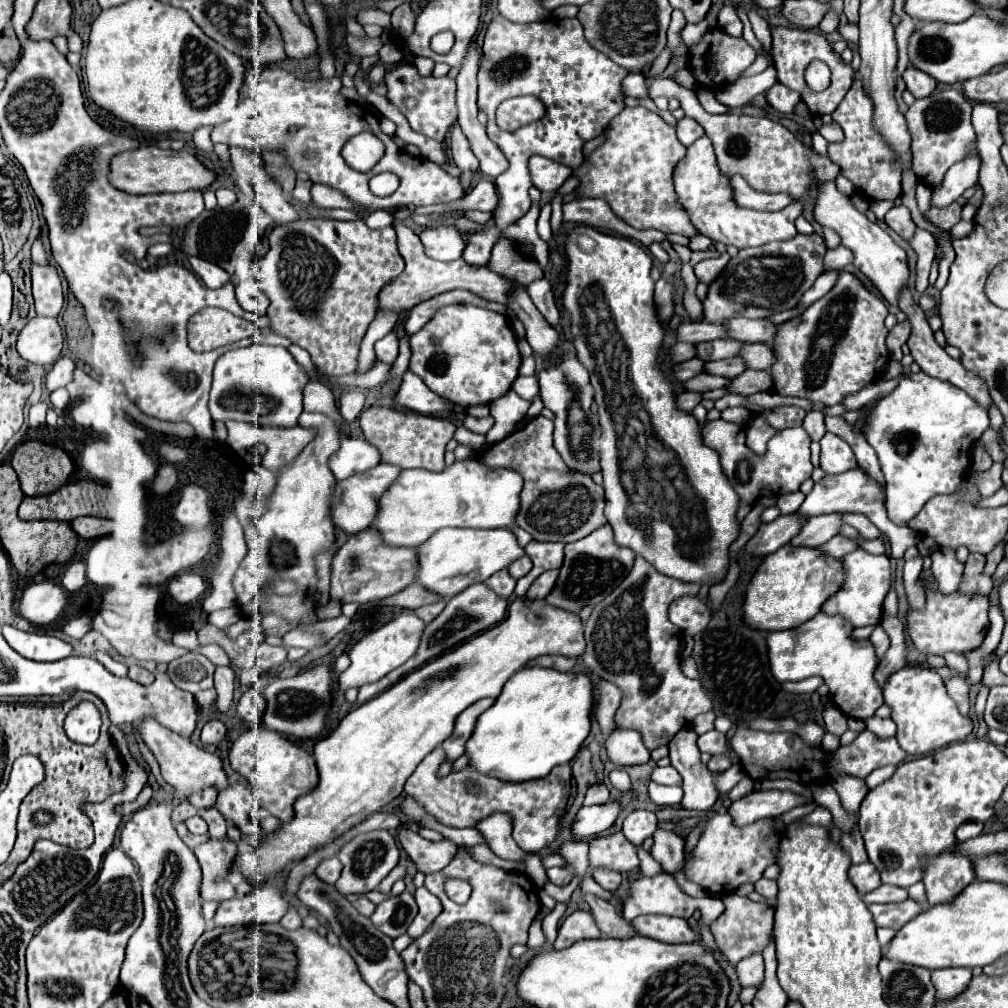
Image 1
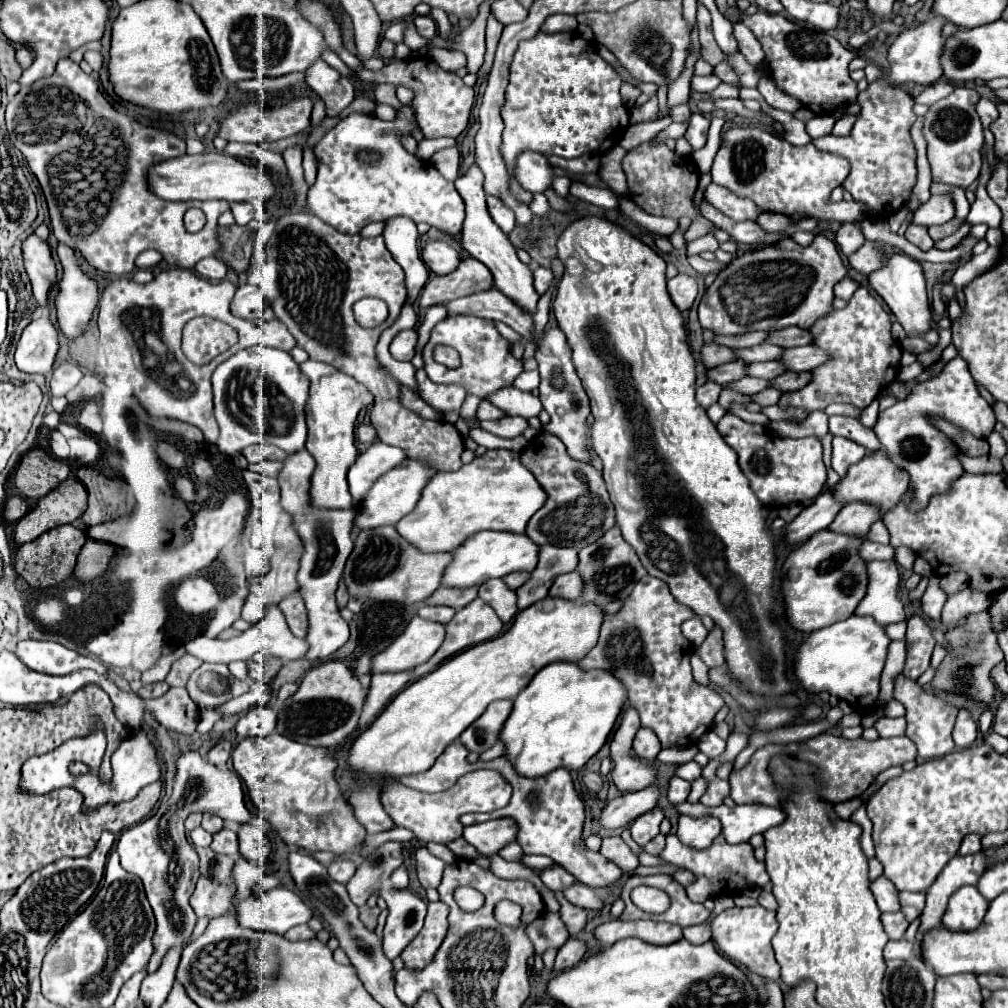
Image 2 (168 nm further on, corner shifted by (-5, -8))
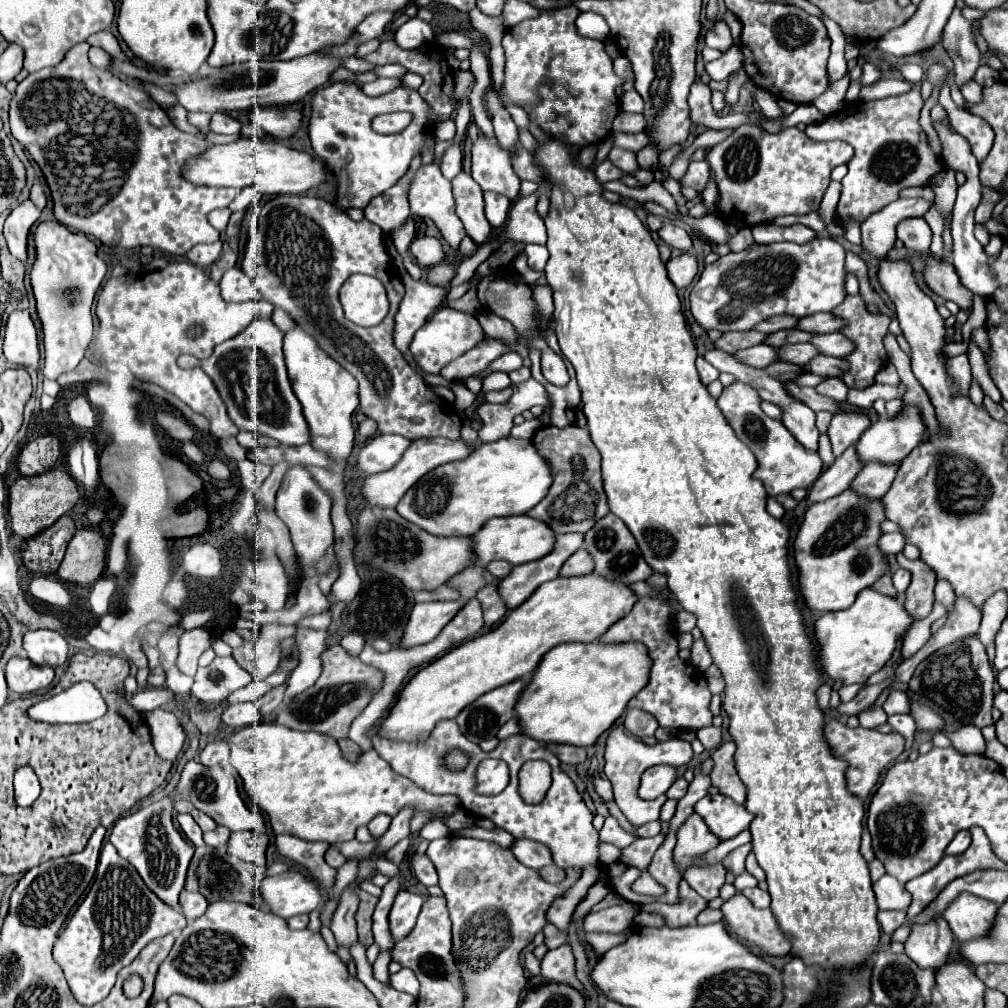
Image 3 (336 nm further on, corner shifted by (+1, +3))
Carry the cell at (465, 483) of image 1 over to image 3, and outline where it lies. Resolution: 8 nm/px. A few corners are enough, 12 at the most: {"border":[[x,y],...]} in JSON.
{"border":[[508,436],[424,474],[396,512],[472,536],[528,512],[550,468]]}

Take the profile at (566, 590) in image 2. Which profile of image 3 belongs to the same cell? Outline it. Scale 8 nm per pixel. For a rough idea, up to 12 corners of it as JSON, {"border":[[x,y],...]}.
{"border":[[580,548],[564,562],[560,576],[592,574],[592,558]]}

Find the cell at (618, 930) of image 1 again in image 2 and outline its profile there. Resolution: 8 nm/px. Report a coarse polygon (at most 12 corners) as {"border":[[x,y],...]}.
{"border":[[582,883],[566,887],[562,895],[582,909],[600,909],[602,901]]}

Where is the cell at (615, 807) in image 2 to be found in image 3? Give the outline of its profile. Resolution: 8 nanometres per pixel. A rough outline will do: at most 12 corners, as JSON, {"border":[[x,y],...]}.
{"border":[[672,766],[648,768],[638,798],[654,800],[676,780]]}

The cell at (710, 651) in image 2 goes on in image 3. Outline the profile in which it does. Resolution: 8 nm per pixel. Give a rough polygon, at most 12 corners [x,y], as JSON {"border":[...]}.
{"border":[[704,638],[692,644],[692,664],[702,672],[712,664]]}

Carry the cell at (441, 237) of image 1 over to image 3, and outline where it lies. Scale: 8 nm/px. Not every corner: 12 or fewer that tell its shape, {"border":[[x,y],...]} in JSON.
{"border":[[434,236],[410,244],[414,260],[426,268],[444,260],[444,248]]}

